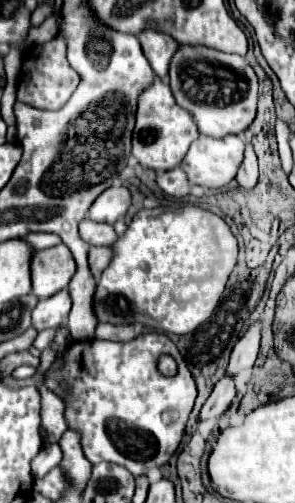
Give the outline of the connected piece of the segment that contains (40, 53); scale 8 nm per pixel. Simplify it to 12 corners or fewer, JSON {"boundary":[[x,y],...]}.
{"boundary":[[53,38],[23,54],[17,100],[57,110],[79,76],[65,42]]}

